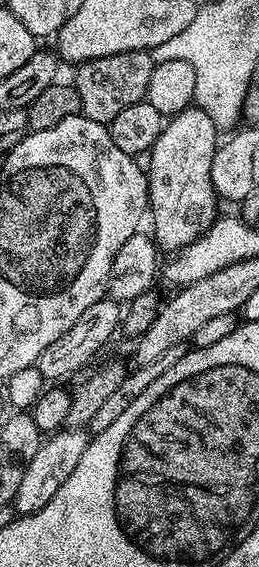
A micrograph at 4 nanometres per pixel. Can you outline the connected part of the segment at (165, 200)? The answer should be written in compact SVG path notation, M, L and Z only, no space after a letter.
M190 108L166 121L159 140L155 140L153 149L149 151L147 173L151 218L153 214L151 234L162 251L184 250L217 221L219 199L211 184L211 160L215 160L218 145L219 131L211 116Z

